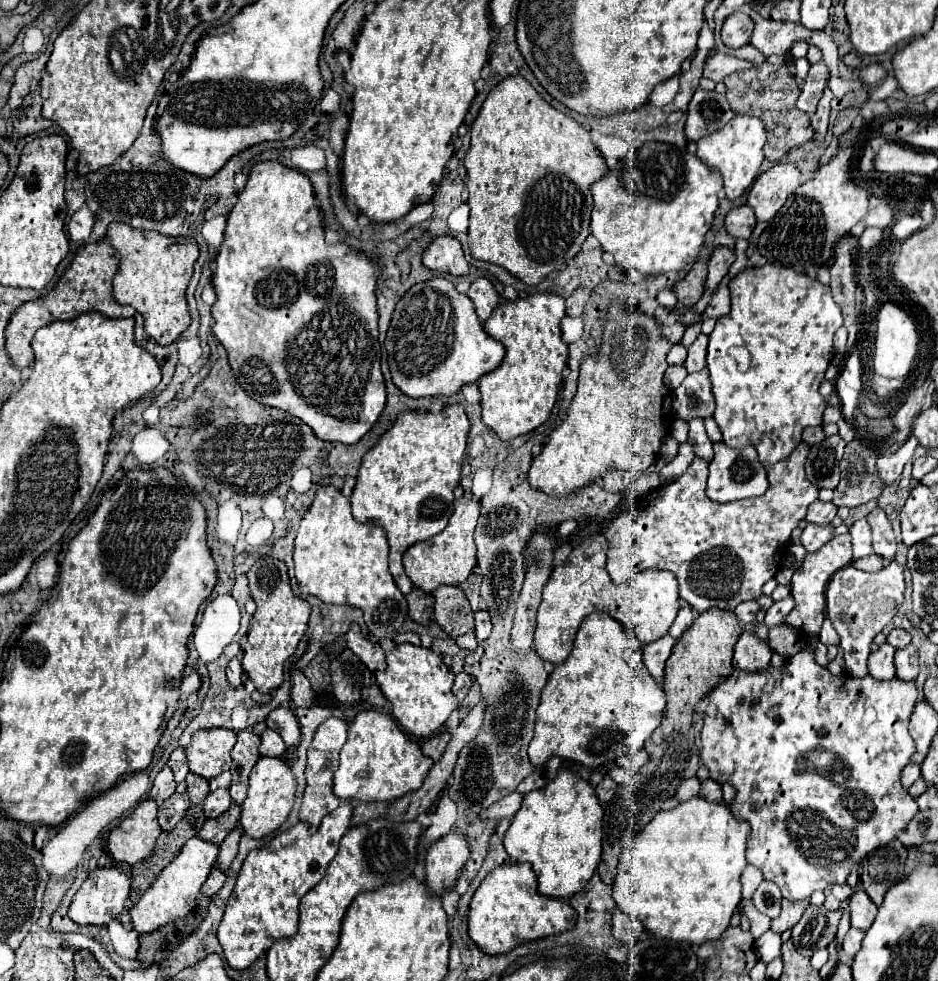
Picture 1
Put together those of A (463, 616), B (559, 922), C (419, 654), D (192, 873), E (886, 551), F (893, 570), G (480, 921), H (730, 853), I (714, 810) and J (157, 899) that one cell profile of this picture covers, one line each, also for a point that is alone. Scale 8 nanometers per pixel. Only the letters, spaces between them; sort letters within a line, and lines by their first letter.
A
B G
C
D J
E
F
H I

